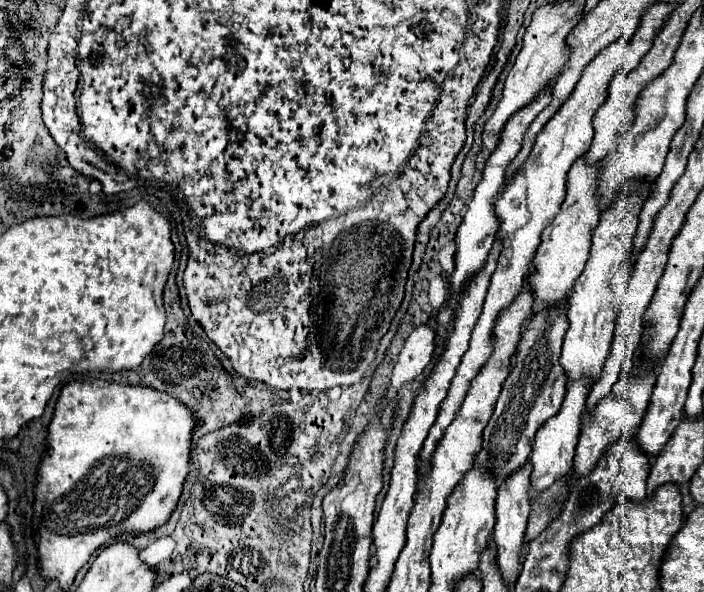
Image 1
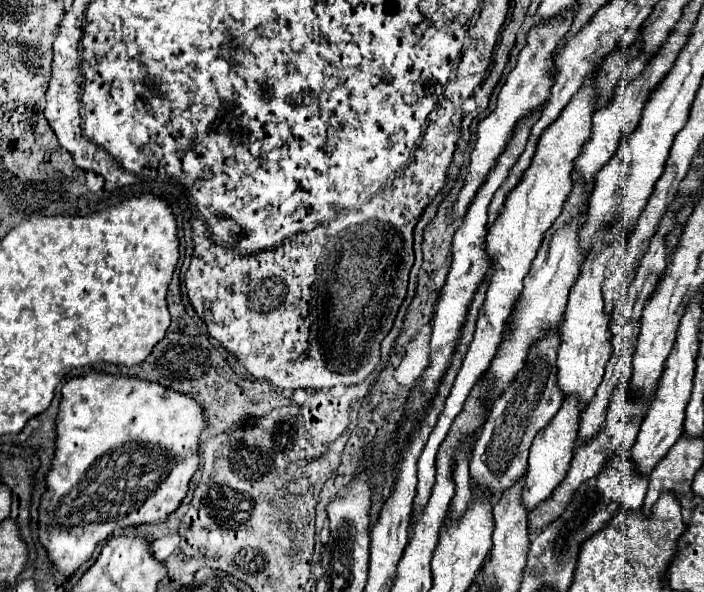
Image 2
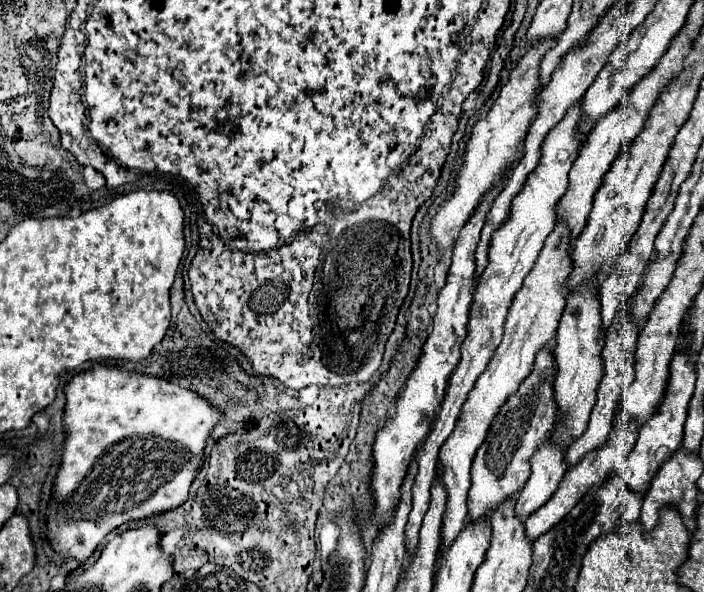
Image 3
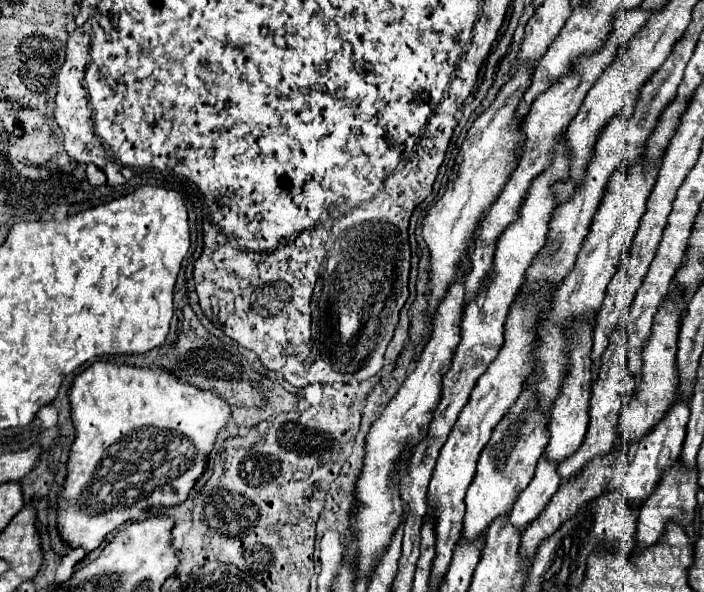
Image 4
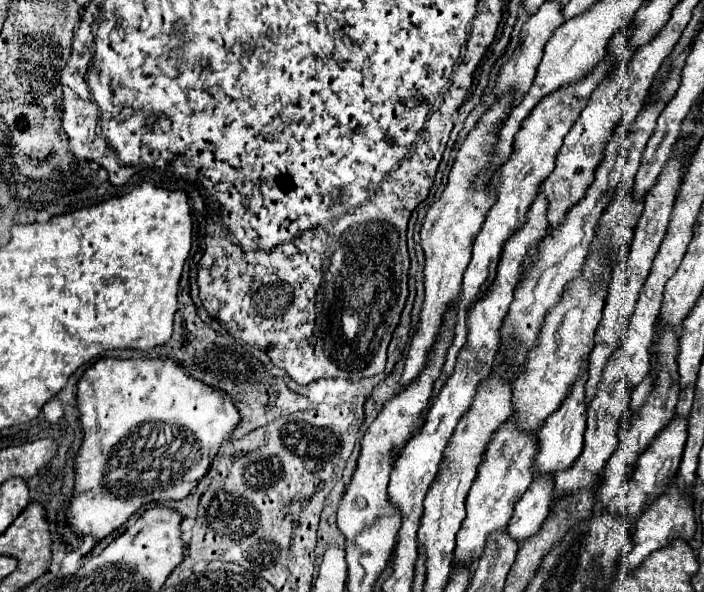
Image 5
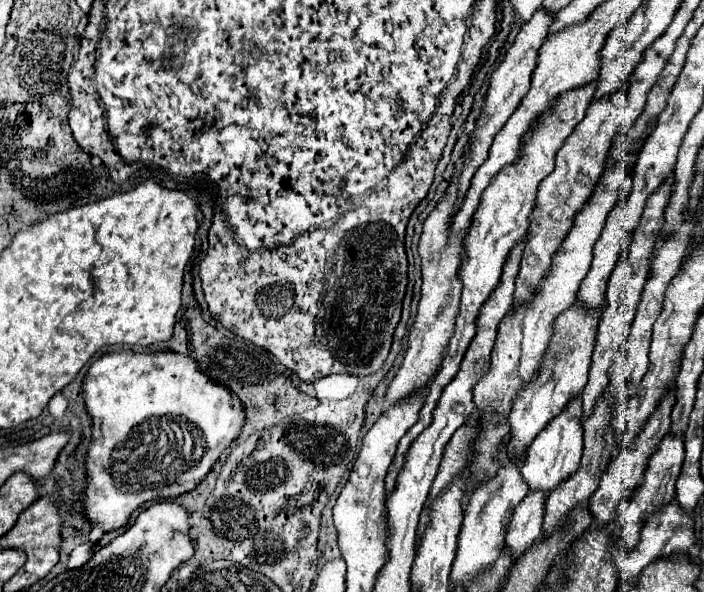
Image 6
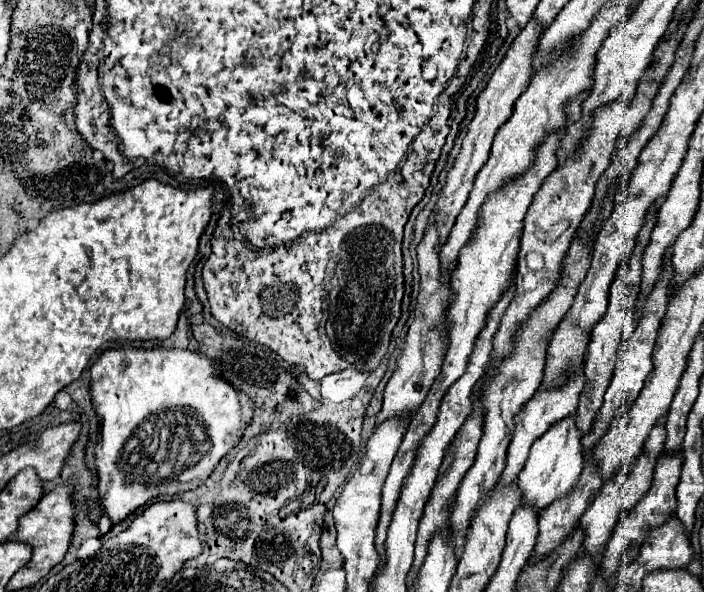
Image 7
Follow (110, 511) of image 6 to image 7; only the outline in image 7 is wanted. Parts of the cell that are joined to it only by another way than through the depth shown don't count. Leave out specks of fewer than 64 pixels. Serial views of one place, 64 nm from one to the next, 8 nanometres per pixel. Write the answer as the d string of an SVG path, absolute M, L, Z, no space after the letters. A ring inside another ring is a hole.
M110 348L92 366L92 404L102 424L102 442L96 446L100 502L112 524L156 496L174 496L206 482L216 464L240 442L252 422L254 402L222 378L220 366L200 354L180 348Z

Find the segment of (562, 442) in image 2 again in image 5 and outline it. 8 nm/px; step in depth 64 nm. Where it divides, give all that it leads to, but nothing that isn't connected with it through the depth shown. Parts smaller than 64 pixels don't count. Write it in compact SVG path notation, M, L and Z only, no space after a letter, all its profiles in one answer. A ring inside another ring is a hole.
M546 480L544 484L530 484L524 496L516 502L514 514L508 524L508 534L518 544L538 534L544 520L548 518L548 500L552 500L552 484L554 480Z

